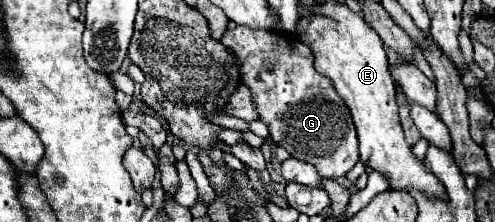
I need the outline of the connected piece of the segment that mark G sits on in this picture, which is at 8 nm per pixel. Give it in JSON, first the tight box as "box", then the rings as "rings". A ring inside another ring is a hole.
{"box":[221,26,359,178],"rings":[[[237,26],[221,38],[239,60],[243,84],[251,90],[259,120],[269,126],[271,140],[293,158],[315,166],[323,178],[345,176],[359,160],[357,132],[349,108],[335,92],[333,82],[313,68],[313,52],[297,36]]]}

